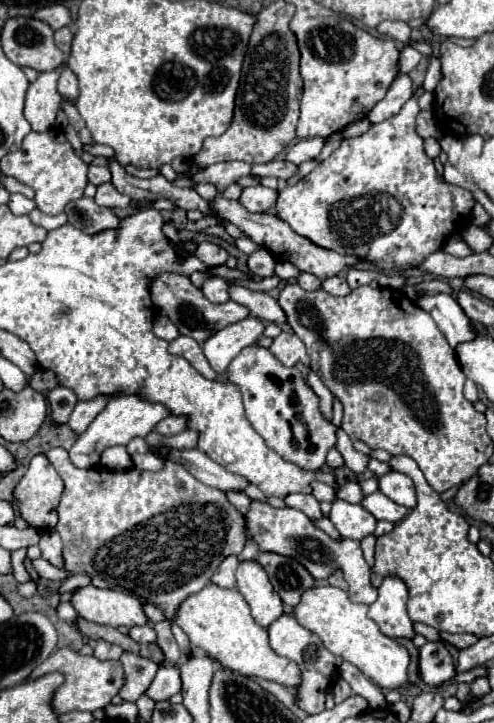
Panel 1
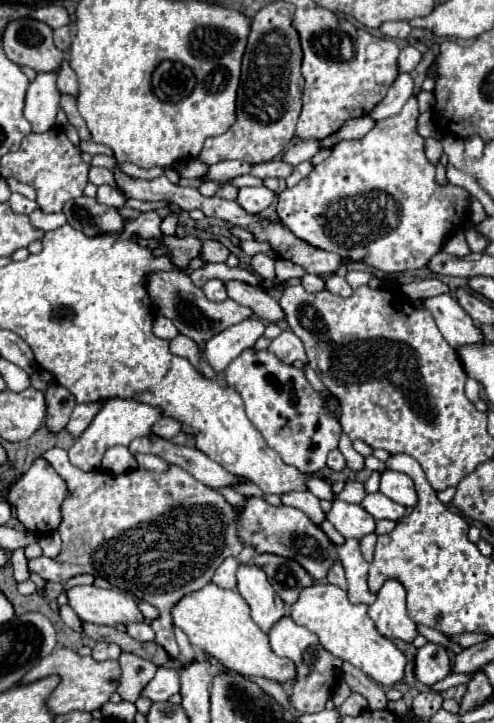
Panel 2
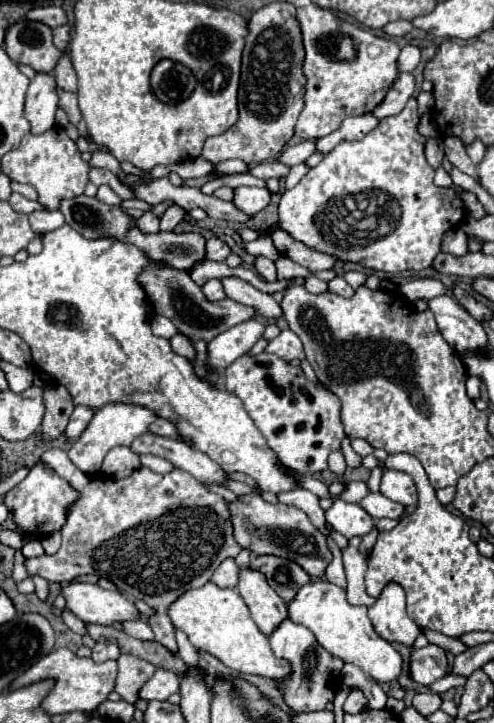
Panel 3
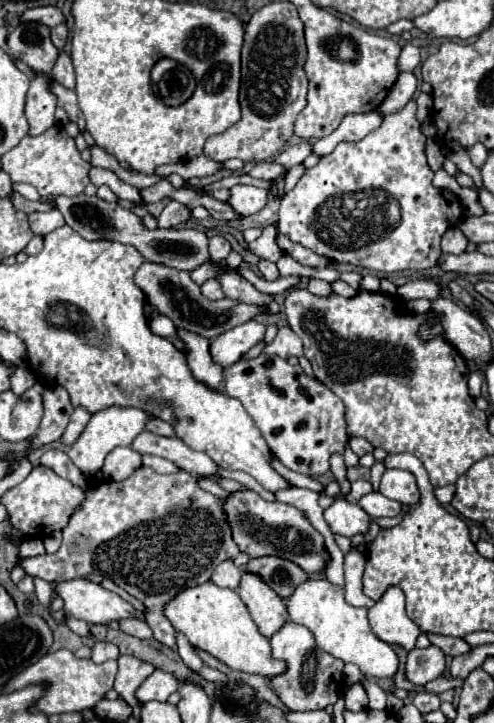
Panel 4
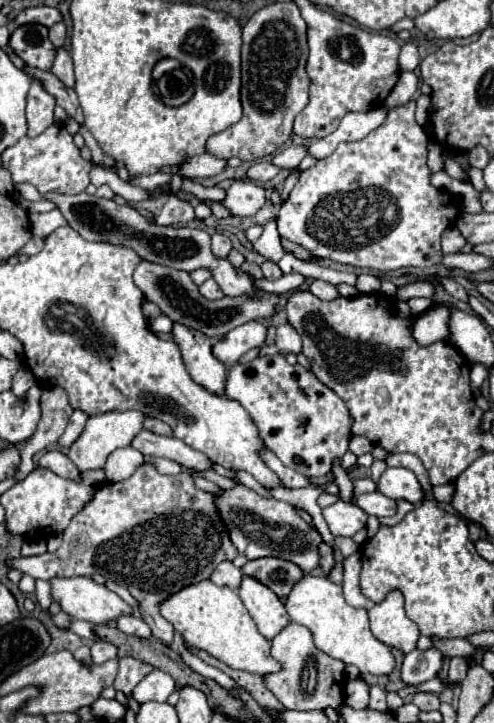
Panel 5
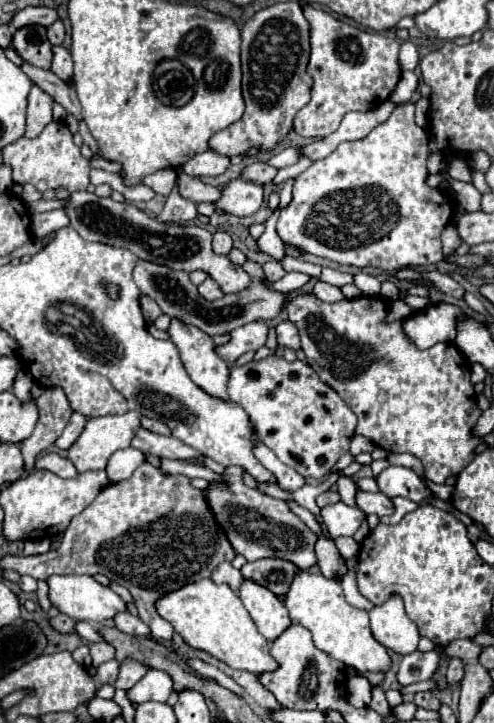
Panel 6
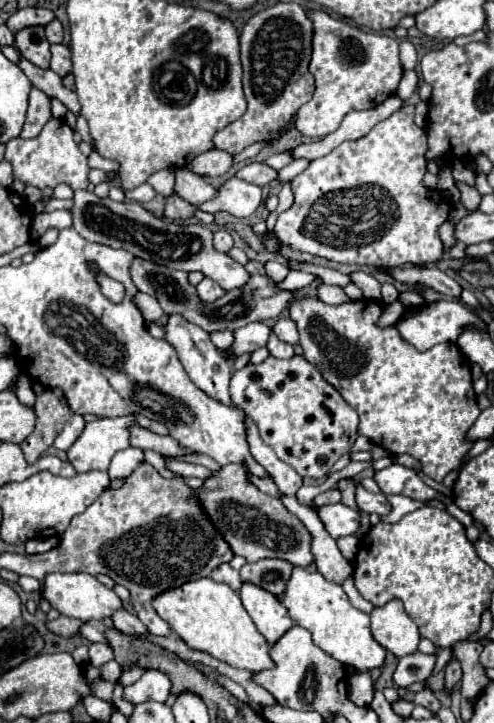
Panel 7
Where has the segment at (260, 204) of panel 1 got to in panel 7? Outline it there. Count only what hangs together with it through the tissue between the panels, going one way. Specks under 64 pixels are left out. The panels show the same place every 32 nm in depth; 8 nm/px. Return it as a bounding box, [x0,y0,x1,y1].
[200,178,262,218]

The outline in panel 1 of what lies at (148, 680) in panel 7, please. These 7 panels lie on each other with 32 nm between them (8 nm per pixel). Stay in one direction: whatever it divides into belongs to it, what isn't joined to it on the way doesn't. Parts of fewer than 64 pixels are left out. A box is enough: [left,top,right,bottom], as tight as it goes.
[148,666,182,700]

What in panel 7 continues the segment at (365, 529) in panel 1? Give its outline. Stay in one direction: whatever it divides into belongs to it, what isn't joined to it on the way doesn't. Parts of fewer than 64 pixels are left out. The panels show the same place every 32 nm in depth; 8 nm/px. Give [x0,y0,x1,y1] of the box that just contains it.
[318,502,360,538]

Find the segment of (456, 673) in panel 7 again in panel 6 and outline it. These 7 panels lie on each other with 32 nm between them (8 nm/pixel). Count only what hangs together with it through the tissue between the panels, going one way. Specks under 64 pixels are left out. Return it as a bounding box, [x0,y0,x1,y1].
[448,658,464,684]

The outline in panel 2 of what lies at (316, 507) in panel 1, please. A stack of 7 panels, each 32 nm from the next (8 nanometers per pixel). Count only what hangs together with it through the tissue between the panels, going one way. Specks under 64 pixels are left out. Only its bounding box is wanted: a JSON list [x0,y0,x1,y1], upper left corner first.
[282,492,324,524]

